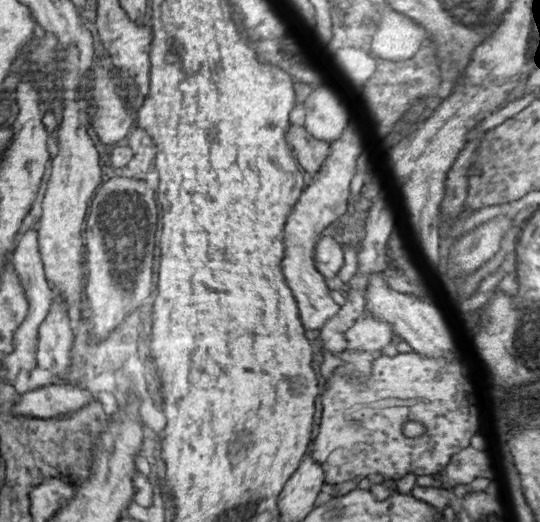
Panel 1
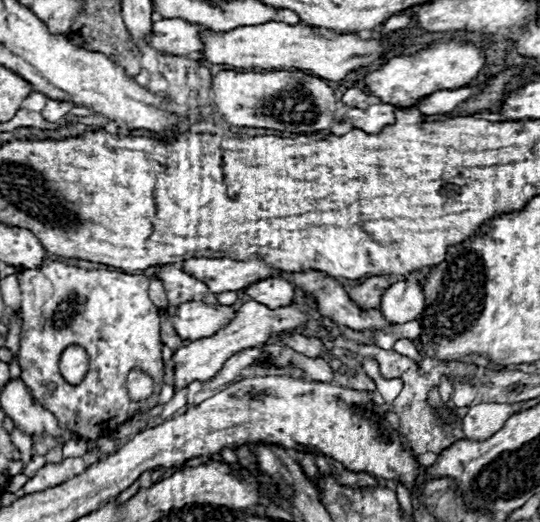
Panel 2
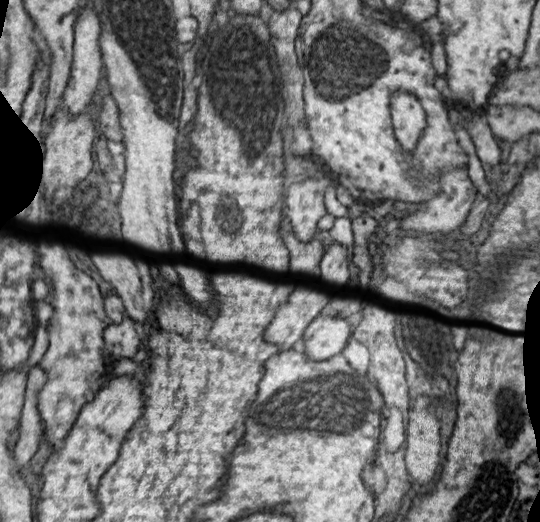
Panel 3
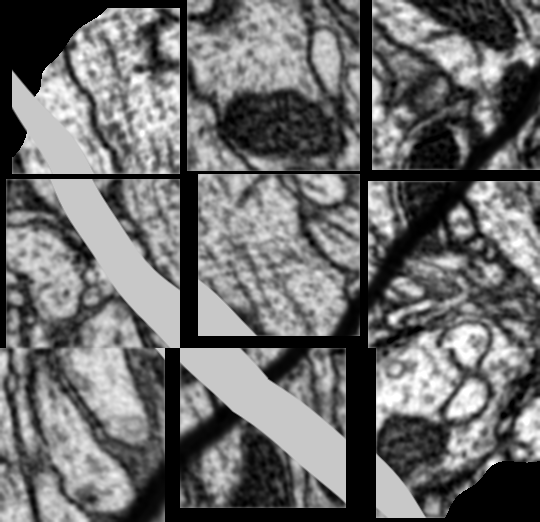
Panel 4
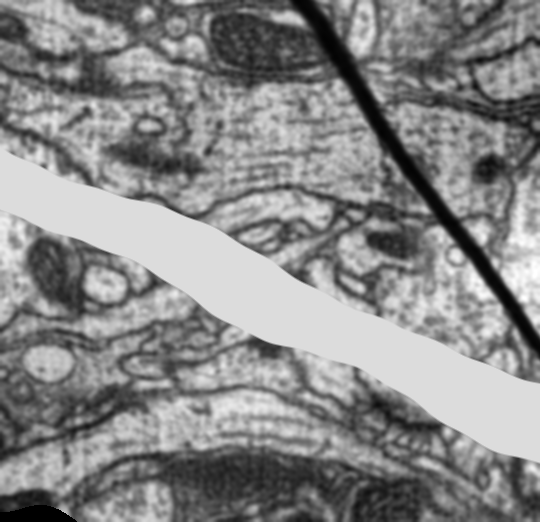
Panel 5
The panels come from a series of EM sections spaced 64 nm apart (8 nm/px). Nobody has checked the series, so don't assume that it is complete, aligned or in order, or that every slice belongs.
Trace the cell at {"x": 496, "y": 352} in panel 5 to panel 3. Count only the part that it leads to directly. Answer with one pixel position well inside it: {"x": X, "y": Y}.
{"x": 420, "y": 3}

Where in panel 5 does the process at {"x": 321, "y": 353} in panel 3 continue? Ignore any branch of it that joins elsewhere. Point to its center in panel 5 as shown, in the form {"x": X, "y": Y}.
{"x": 108, "y": 287}

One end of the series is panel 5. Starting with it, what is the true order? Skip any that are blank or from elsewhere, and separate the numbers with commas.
5, 1, 2, 4, 3

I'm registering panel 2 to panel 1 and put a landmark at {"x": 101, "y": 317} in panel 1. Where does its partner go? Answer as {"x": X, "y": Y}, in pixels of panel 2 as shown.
{"x": 209, "y": 80}

